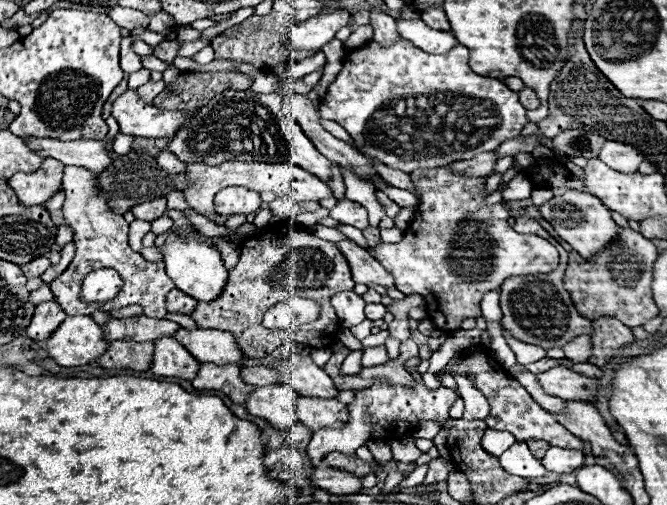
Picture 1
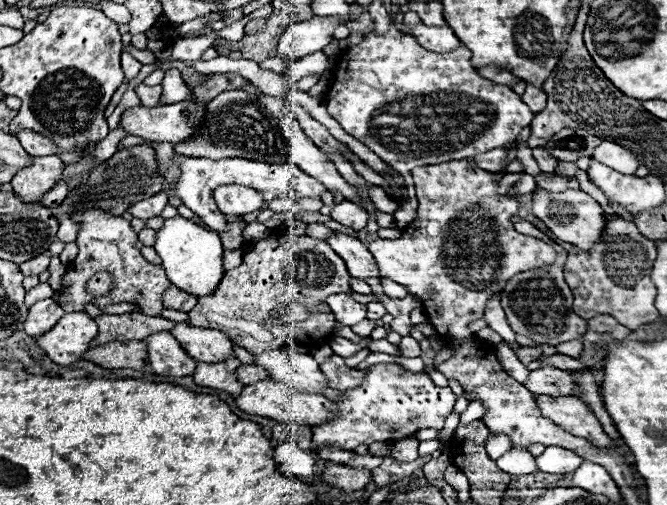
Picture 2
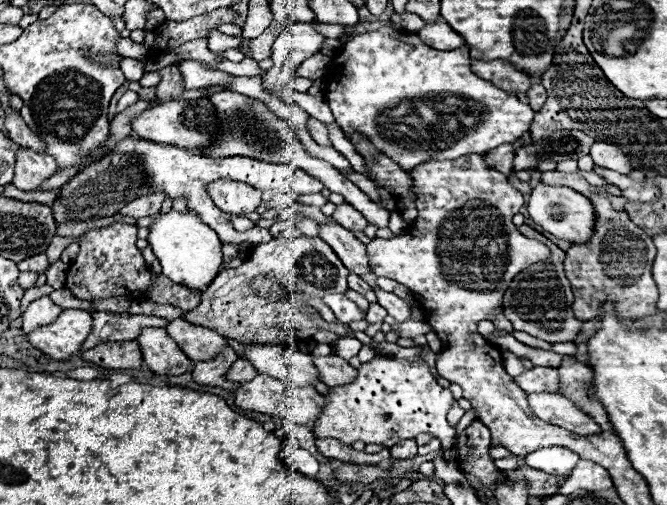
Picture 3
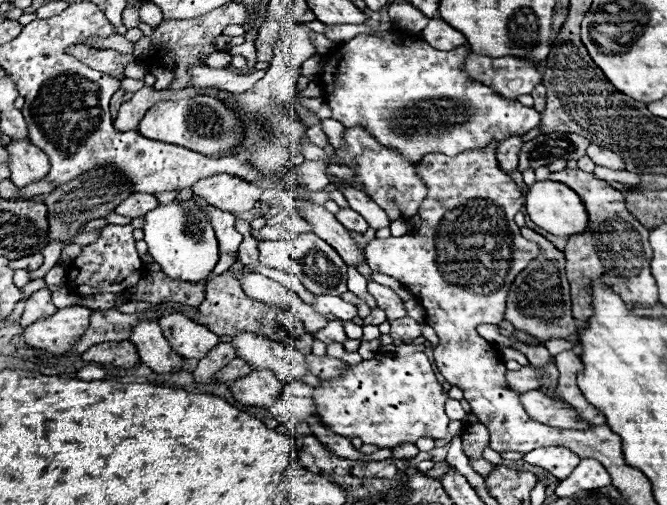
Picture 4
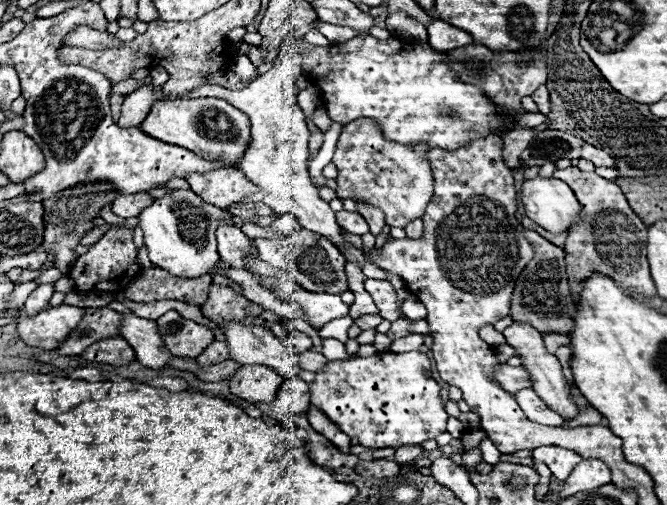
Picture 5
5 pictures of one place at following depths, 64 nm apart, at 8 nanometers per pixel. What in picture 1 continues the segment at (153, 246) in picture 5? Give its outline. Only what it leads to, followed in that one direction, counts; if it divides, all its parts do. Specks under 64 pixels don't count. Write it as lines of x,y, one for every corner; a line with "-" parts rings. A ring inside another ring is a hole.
172,226
166,232
166,240
158,248
164,254
166,272
172,278
172,282
176,284
176,288
182,290
182,292
186,292
188,296
192,296
196,300
210,302
212,298
218,298
220,290
226,286
228,270
222,264
218,248
210,242
212,238
208,238
206,242
202,242
202,240
198,240
200,236
202,234
198,230
188,230
188,228

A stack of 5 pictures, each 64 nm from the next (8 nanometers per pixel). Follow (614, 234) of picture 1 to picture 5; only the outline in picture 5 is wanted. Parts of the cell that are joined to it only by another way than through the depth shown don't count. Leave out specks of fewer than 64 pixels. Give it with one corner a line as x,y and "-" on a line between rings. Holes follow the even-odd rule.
534,176
522,180
518,192
526,216
552,234
566,232
566,228
578,218
580,204
568,184
558,178

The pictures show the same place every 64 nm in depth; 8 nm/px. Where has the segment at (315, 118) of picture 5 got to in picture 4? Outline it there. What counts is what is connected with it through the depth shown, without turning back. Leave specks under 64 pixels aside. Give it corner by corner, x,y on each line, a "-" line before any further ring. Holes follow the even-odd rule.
328,118
320,120
320,126
322,126
322,128
324,128
324,132
330,136
330,140
332,140
332,144
334,144
334,148
340,148
344,126
342,126
340,122
336,122
336,120
328,120

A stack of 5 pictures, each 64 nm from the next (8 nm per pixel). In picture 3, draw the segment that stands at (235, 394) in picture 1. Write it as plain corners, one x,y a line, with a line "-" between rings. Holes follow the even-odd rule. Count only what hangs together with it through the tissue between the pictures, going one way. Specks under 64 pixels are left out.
224,346
224,348
218,352
216,358
196,362
194,372
192,372
194,382
206,384
206,386
220,386
220,388
226,388
226,390
236,390
240,384
228,382
228,380
224,378
228,366
234,364
236,358
238,358
238,354
236,354
230,346

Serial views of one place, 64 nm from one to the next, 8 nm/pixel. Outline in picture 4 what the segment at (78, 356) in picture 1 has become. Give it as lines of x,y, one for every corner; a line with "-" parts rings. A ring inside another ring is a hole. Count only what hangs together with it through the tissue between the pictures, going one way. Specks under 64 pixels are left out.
82,306
58,308
52,316
40,318
26,326
22,336
32,348
40,348
52,354
66,354
78,342
78,336
82,336
86,330
90,312
90,308

